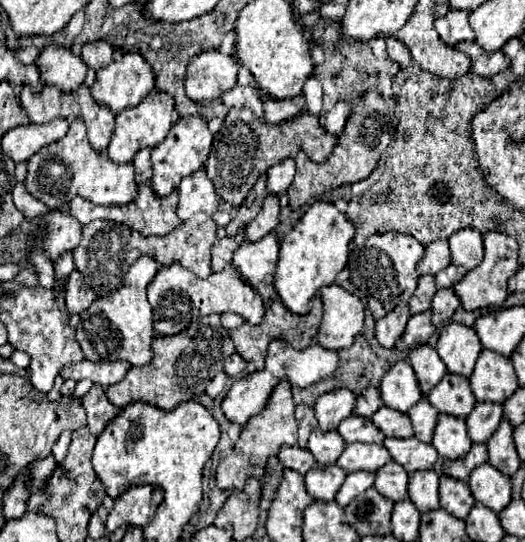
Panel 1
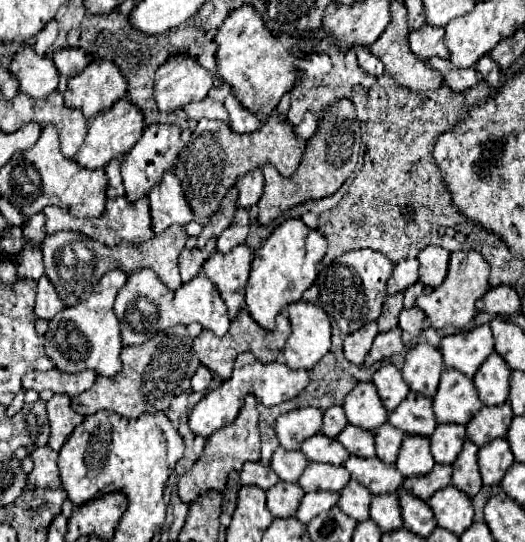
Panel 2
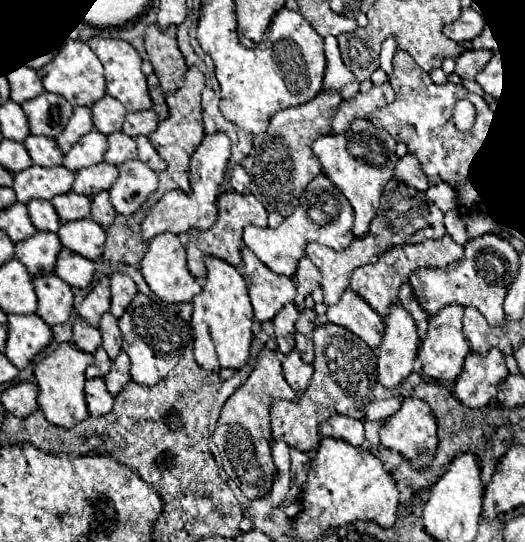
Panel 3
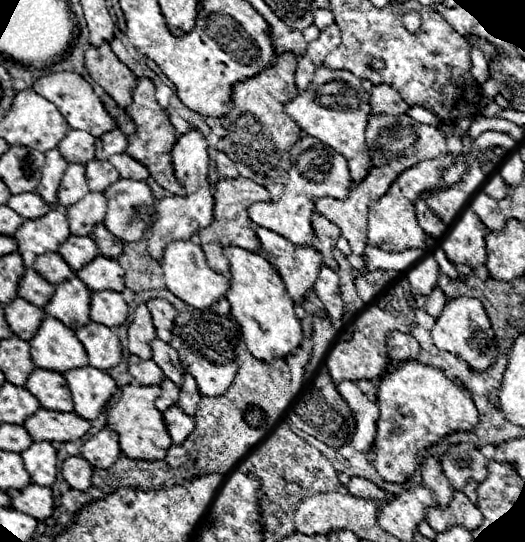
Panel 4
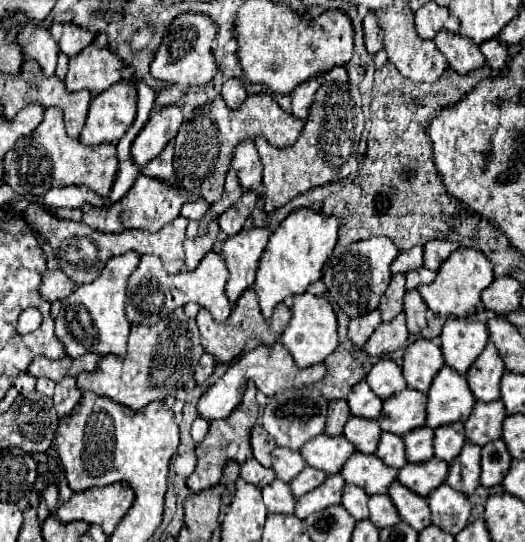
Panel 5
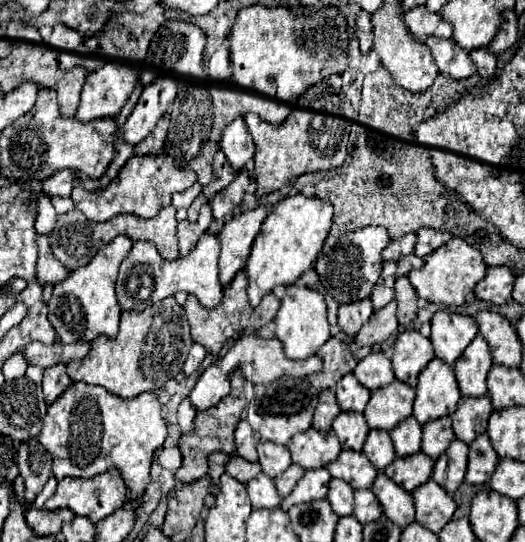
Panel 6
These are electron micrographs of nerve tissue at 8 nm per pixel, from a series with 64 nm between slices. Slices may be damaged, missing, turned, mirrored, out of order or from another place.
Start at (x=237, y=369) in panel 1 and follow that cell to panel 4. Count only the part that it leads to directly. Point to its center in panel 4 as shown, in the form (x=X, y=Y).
(x=226, y=169)

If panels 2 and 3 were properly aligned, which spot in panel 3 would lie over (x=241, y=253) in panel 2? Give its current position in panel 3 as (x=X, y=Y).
(x=268, y=305)

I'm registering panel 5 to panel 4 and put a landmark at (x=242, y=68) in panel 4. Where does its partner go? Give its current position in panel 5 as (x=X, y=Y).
(x=116, y=420)

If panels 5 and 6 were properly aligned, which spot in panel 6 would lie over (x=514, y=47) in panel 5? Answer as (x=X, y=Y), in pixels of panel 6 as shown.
(x=503, y=62)

